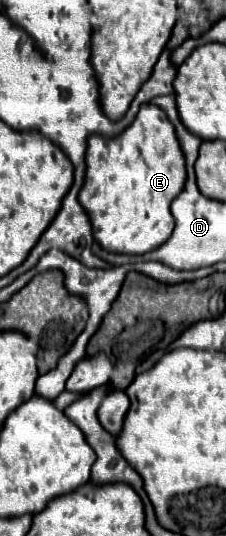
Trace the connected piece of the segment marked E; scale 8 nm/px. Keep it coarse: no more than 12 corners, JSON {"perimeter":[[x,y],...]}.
{"perimeter":[[159,107],[91,135],[79,205],[105,251],[173,231],[185,159]]}

